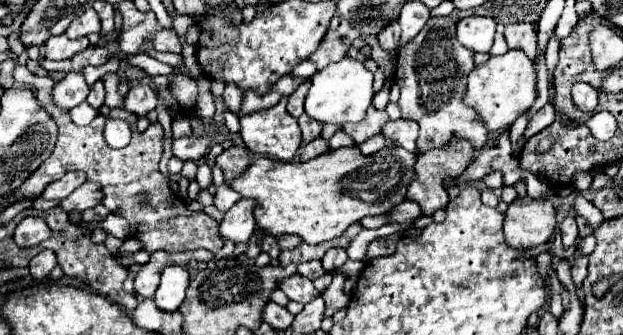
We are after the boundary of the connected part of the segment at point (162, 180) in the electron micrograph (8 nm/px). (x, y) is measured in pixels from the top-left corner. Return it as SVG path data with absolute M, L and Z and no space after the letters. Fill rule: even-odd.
M35 78L33 86L35 86L35 96L37 96L39 104L47 112L51 112L51 118L55 118L55 124L59 128L59 136L57 136L55 152L47 158L47 162L43 162L43 166L39 166L39 170L33 172L31 178L27 178L23 182L21 198L23 196L25 198L39 196L47 184L59 180L69 170L83 170L83 172L87 172L87 180L99 182L103 186L103 192L105 192L103 204L111 212L127 218L127 222L131 224L133 238L143 242L145 252L149 252L149 254L153 254L157 250L185 252L185 250L205 248L205 250L211 250L213 254L217 254L221 250L223 240L219 238L217 222L201 210L199 212L191 210L177 194L171 192L167 178L159 172L159 160L163 154L163 128L161 128L161 124L151 124L147 128L147 132L139 134L135 128L137 116L127 112L127 110L113 108L109 112L109 116L127 120L131 134L133 134L131 142L123 150L115 150L103 138L103 128L105 128L105 116L103 114L95 116L89 126L77 126L71 122L67 112L63 112L61 108L57 108L51 102L51 92L55 86L55 82L51 82L51 78ZM139 194L145 196L145 204L139 202Z

